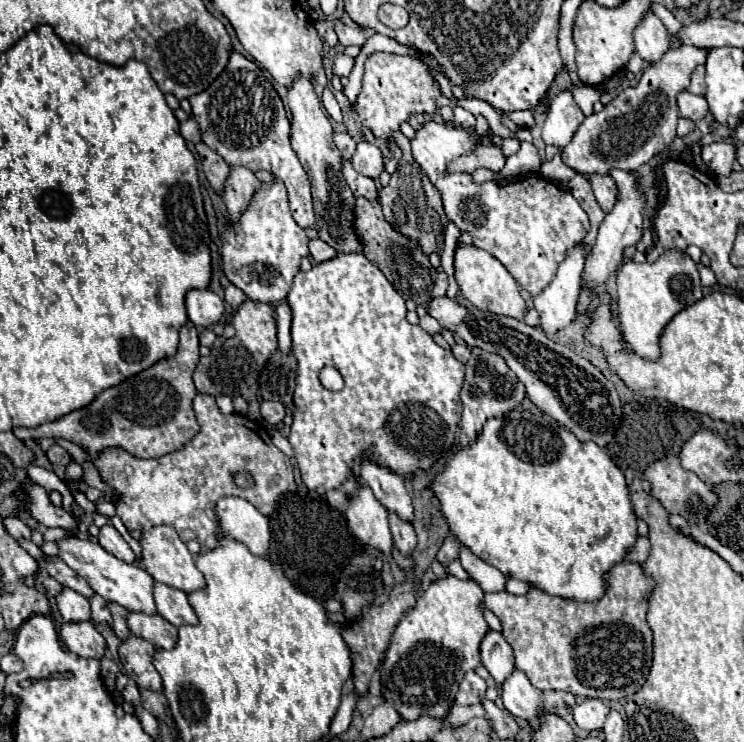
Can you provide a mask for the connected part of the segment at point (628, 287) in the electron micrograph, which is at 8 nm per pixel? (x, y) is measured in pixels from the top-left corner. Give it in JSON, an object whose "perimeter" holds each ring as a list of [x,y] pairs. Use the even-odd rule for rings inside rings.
{"perimeter":[[[665,252],[653,264],[625,262],[617,272],[619,324],[629,350],[645,360],[659,360],[659,338],[671,318],[703,298],[697,264],[685,252]]]}

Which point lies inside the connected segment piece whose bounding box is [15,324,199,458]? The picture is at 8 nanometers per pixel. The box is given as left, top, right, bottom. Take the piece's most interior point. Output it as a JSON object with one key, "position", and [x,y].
{"position":[151,414]}

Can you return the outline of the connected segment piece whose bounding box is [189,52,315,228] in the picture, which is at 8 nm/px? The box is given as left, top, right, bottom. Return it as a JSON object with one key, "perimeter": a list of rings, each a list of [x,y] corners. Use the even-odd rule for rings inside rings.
{"perimeter":[[[233,52],[225,72],[205,92],[191,96],[189,102],[193,106],[193,116],[201,126],[203,142],[207,144],[199,142],[195,148],[205,176],[219,196],[223,196],[229,166],[245,166],[251,172],[269,170],[287,186],[289,208],[295,222],[301,228],[315,226],[309,178],[289,144],[289,120],[283,102],[255,62],[247,60],[239,52]]]}

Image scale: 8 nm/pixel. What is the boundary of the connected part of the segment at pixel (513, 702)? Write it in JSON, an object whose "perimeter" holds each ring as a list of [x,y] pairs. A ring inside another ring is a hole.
{"perimeter":[[[515,670],[501,688],[501,696],[503,696],[503,704],[505,708],[517,716],[523,718],[531,724],[539,722],[541,716],[541,690],[537,690],[527,676],[523,676],[523,672]]]}

